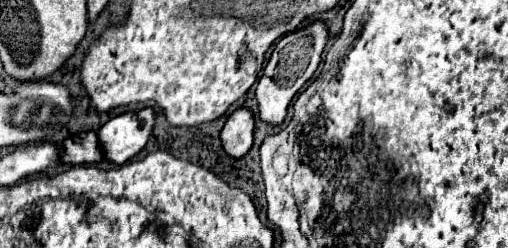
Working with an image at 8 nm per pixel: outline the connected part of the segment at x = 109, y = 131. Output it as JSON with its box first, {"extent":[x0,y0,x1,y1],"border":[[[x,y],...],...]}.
{"extent":[98,108,152,166],"border":[[[144,108],[140,112],[124,112],[108,120],[98,130],[98,142],[100,148],[104,148],[104,160],[120,166],[134,158],[148,142],[152,126],[152,108]]]}

